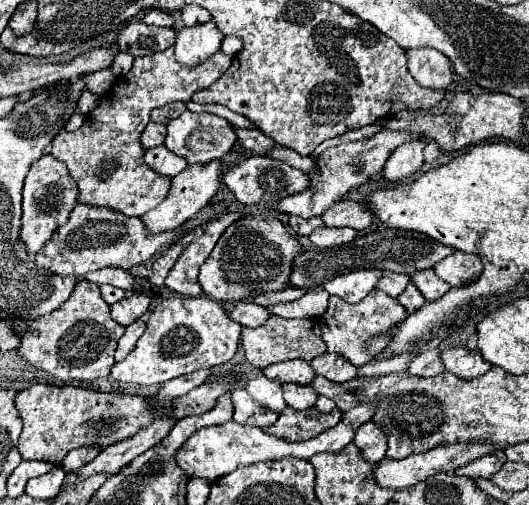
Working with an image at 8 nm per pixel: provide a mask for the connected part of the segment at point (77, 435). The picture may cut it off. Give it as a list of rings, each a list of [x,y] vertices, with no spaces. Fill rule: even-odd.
[[[32,385],[16,395],[16,409],[22,419],[22,433],[18,439],[18,451],[22,459],[58,459],[66,457],[76,447],[108,447],[122,439],[132,437],[142,427],[150,425],[164,409],[152,411],[144,397],[112,395],[100,391],[88,391],[82,387],[50,387]],[[100,407],[100,409],[92,409]],[[118,409],[118,411],[108,411]]]

